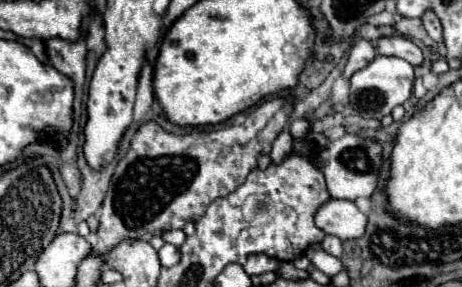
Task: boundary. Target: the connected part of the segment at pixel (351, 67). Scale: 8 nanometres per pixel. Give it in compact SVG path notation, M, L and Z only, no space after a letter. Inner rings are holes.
M359 38L359 40L353 44L353 48L351 48L347 66L345 66L345 70L343 70L343 78L349 80L357 70L365 68L373 58L375 58L373 46L371 46L365 38Z

